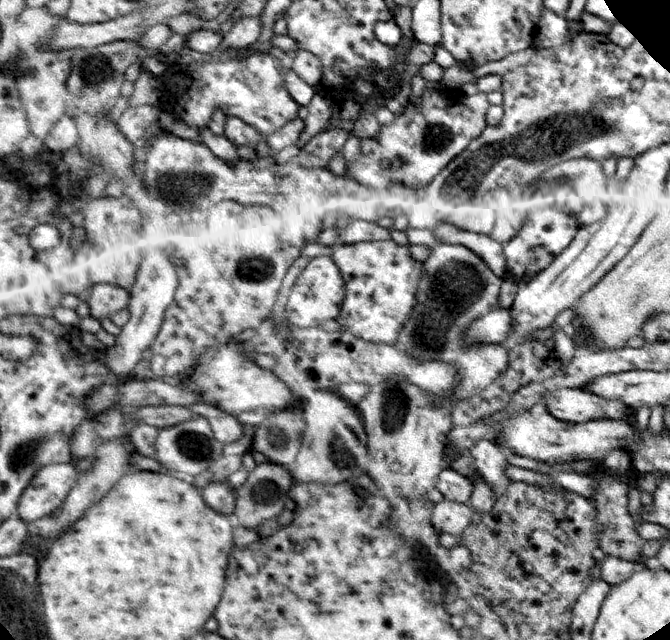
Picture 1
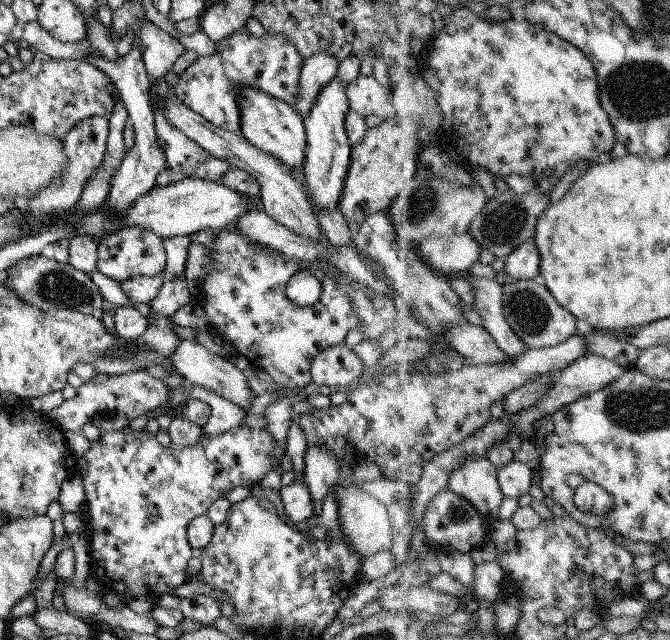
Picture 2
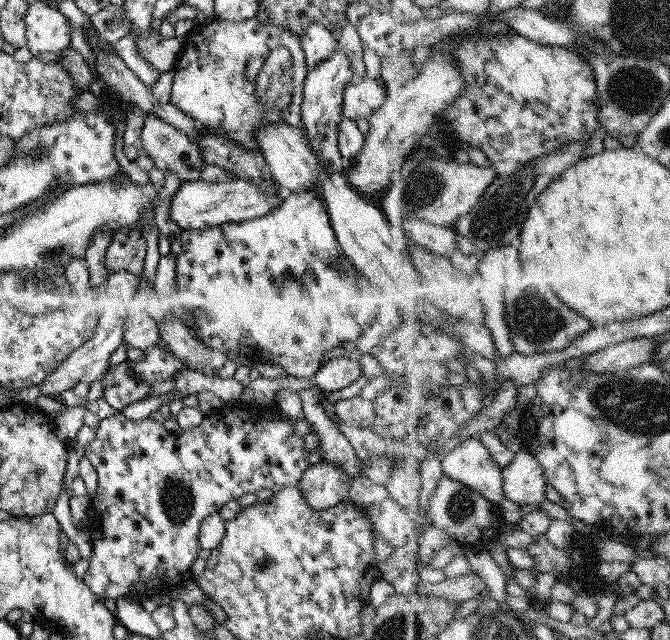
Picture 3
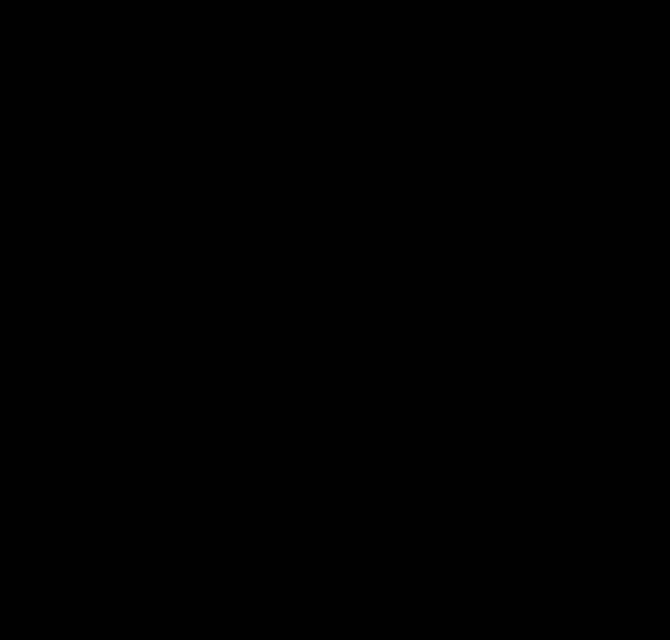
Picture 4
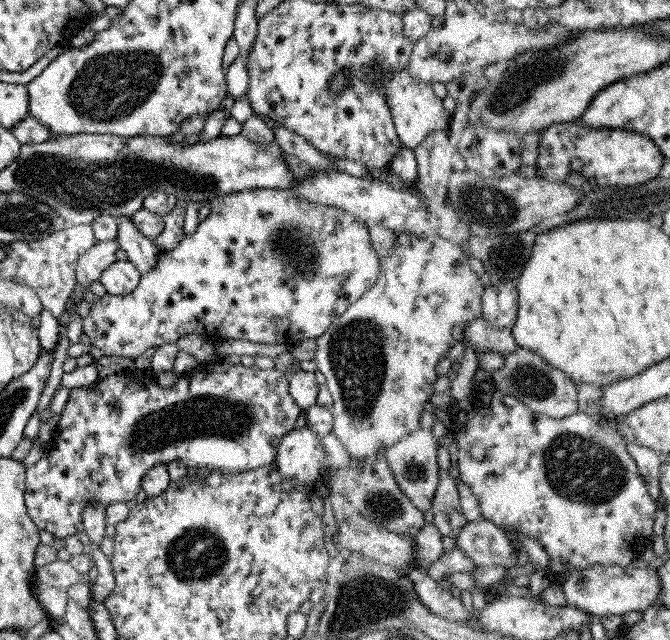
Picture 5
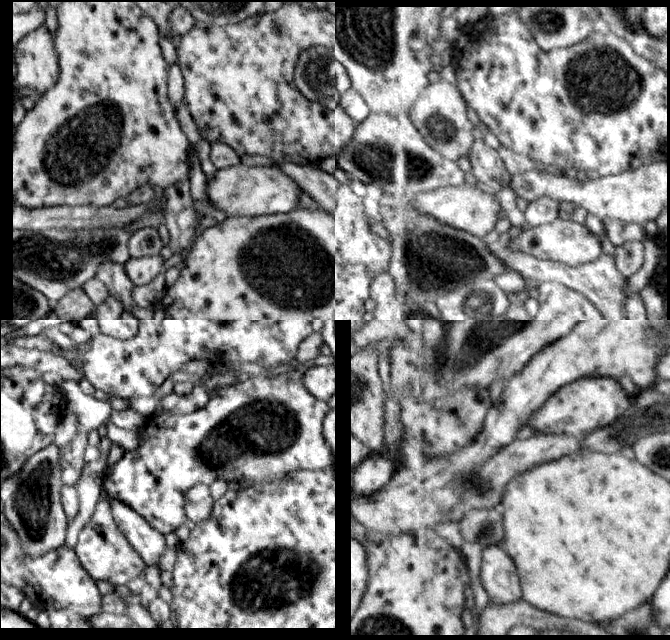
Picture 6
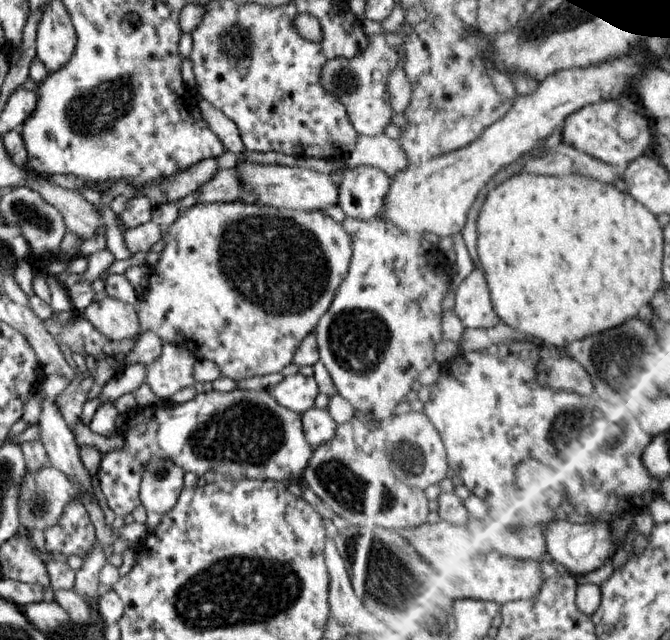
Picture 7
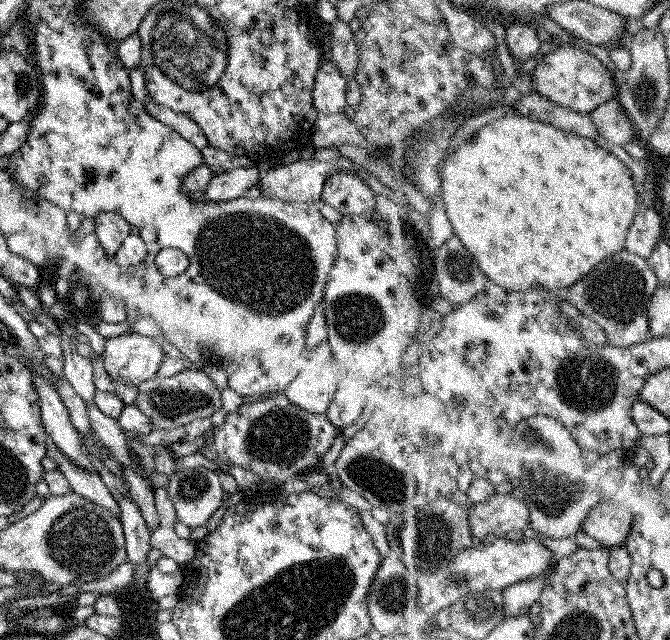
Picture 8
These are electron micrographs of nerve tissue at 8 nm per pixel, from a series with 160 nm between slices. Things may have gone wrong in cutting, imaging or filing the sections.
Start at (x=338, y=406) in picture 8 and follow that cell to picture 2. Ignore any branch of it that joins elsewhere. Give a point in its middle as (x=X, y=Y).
(x=295, y=497)

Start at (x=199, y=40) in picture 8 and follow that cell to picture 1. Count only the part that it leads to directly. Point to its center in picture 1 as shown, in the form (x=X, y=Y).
(x=577, y=404)

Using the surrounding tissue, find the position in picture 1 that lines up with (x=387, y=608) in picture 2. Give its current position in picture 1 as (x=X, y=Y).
(x=110, y=127)

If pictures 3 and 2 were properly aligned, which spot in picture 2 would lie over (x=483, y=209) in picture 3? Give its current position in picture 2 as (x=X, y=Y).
(x=491, y=208)

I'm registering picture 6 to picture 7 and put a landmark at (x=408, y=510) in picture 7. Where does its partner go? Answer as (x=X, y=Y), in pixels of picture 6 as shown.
(x=438, y=175)

